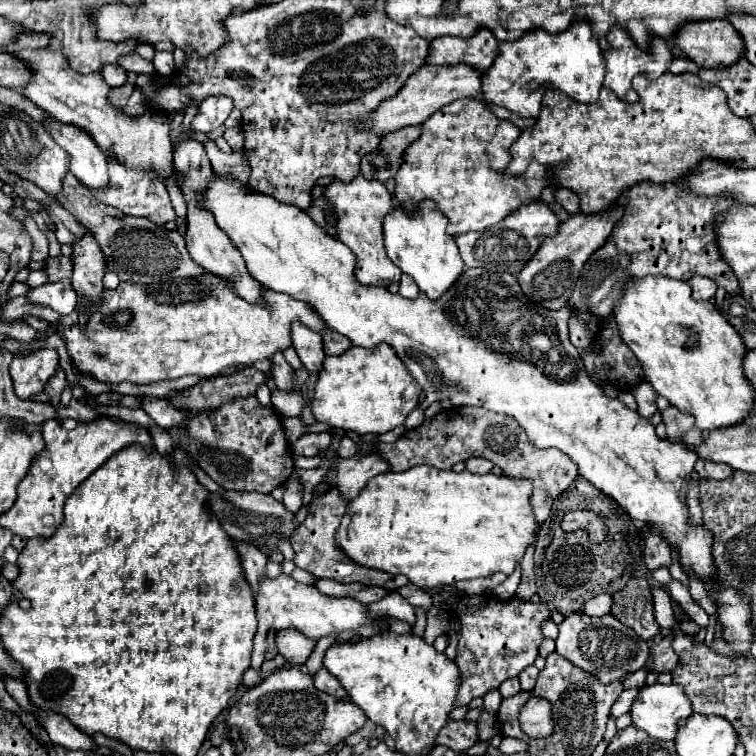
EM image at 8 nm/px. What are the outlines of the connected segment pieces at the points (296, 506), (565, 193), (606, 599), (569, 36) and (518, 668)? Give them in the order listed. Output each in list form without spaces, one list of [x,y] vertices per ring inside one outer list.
[[[290,478],[286,482],[286,490],[284,490],[284,496],[282,496],[282,504],[288,512],[296,514],[302,506],[302,494],[304,494],[304,488],[300,482],[296,482],[294,478]]]
[[[560,188],[560,190],[554,192],[554,198],[556,198],[556,202],[558,202],[568,214],[578,212],[578,196],[576,196],[572,190]]]
[[[600,594],[600,596],[592,598],[592,600],[588,600],[582,606],[580,612],[588,614],[588,616],[604,616],[604,614],[610,612],[610,608],[612,608],[612,596],[610,594]]]
[[[582,20],[582,24],[570,24],[570,28],[558,36],[550,36],[550,32],[530,32],[530,36],[522,36],[522,40],[500,44],[500,56],[482,78],[482,90],[488,102],[504,106],[524,118],[536,118],[550,82],[558,82],[560,92],[572,100],[590,104],[598,100],[604,74],[606,64],[596,34],[590,22]]]
[[[478,594],[478,596],[462,596],[460,602],[450,608],[448,612],[450,620],[460,622],[460,638],[458,638],[458,650],[456,650],[456,664],[462,676],[462,686],[458,688],[458,700],[456,706],[468,706],[474,698],[484,696],[488,690],[498,688],[504,680],[518,676],[526,666],[534,664],[538,656],[538,648],[542,644],[542,622],[550,620],[552,612],[544,604],[534,604],[530,600],[522,600],[516,594],[510,600],[498,600],[490,594]]]

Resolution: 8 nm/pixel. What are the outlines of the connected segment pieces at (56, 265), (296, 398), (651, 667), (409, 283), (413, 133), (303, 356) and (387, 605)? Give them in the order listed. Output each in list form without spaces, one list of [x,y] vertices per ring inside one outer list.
[[[58,256],[58,258],[46,258],[46,274],[50,276],[50,282],[56,282],[60,278],[70,278],[70,258]]]
[[[272,390],[274,396],[274,408],[282,414],[282,416],[300,416],[302,408],[304,408],[304,400],[302,394],[288,394],[282,390]]]
[[[674,630],[664,636],[658,644],[650,646],[650,660],[646,662],[648,672],[672,672],[678,664],[678,656],[672,650],[670,640],[674,640]]]
[[[402,274],[402,280],[400,280],[400,290],[398,290],[398,294],[400,294],[400,296],[404,296],[404,298],[416,298],[416,296],[420,294],[420,290],[418,290],[418,286],[414,284],[414,280],[412,280],[410,276]]]
[[[408,126],[386,134],[378,150],[362,158],[362,176],[368,180],[380,180],[380,182],[394,178],[394,174],[400,168],[404,150],[414,140],[418,140],[418,136],[420,136],[420,126]]]
[[[294,320],[294,324],[292,324],[292,346],[308,372],[322,370],[322,362],[326,358],[326,354],[322,350],[322,336],[318,332],[306,328],[300,320]]]
[[[396,592],[384,596],[384,598],[378,600],[376,604],[370,604],[370,606],[368,606],[368,614],[370,614],[372,618],[382,618],[382,616],[386,616],[386,618],[400,618],[400,620],[412,624],[412,626],[416,624],[416,614],[414,614],[412,604],[408,604],[408,602],[406,602],[400,594],[396,594]]]

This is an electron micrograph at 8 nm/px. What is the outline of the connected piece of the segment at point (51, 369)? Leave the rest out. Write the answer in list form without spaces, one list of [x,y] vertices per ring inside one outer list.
[[[40,350],[26,358],[16,358],[10,364],[10,376],[14,382],[14,392],[20,400],[30,400],[40,394],[46,382],[58,370],[58,354],[56,350]]]

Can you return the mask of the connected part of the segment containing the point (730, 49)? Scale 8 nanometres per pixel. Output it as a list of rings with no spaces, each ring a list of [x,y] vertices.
[[[704,20],[686,24],[674,40],[692,62],[702,68],[726,68],[736,64],[742,54],[742,38],[728,20]]]

